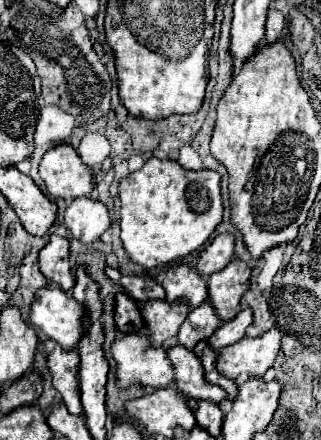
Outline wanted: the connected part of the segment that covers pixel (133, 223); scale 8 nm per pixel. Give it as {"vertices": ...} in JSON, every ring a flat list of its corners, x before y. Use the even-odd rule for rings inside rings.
{"vertices":[[150,158,138,170,128,174,120,182,120,226,122,242,128,256,146,268,156,268,168,262,176,262,194,250,198,250,214,232,222,220,222,196,220,196,220,174,214,170,186,170,176,160]]}

